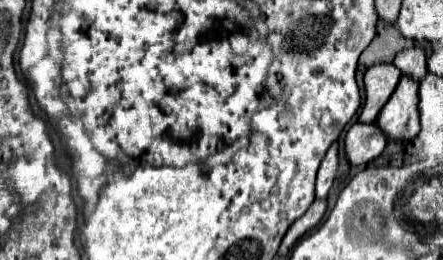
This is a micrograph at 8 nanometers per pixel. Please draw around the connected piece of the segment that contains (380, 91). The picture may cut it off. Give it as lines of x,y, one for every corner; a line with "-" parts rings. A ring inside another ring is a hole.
375,64
365,72
365,90
367,100
361,110
359,122
375,122
381,108
391,98
397,82
401,78
401,70
393,64

